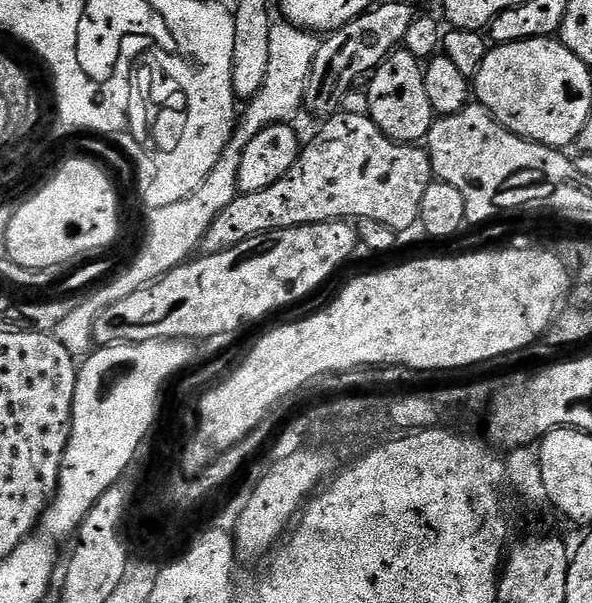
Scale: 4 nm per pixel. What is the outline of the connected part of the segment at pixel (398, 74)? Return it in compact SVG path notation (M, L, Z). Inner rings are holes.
M403 49L396 50L380 64L366 87L368 116L388 138L404 144L417 144L427 138L436 114L427 98L423 66Z

